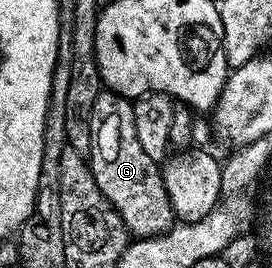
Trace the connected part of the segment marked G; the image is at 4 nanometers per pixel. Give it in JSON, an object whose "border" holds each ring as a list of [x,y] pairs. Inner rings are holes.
{"border":[[[102,91],[92,112],[92,152],[90,164],[98,191],[116,208],[122,223],[133,238],[156,237],[171,229],[177,220],[170,195],[164,186],[161,166],[138,143],[134,128],[133,102],[111,91]]]}

